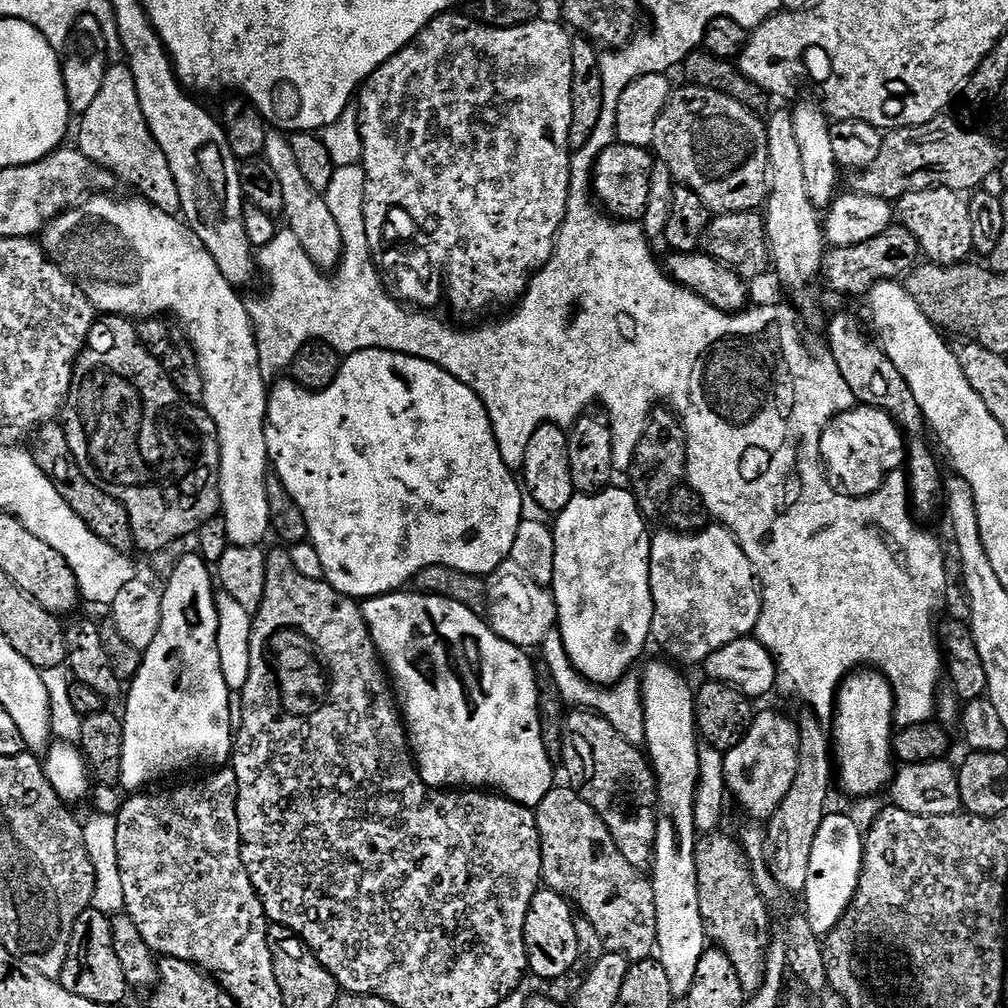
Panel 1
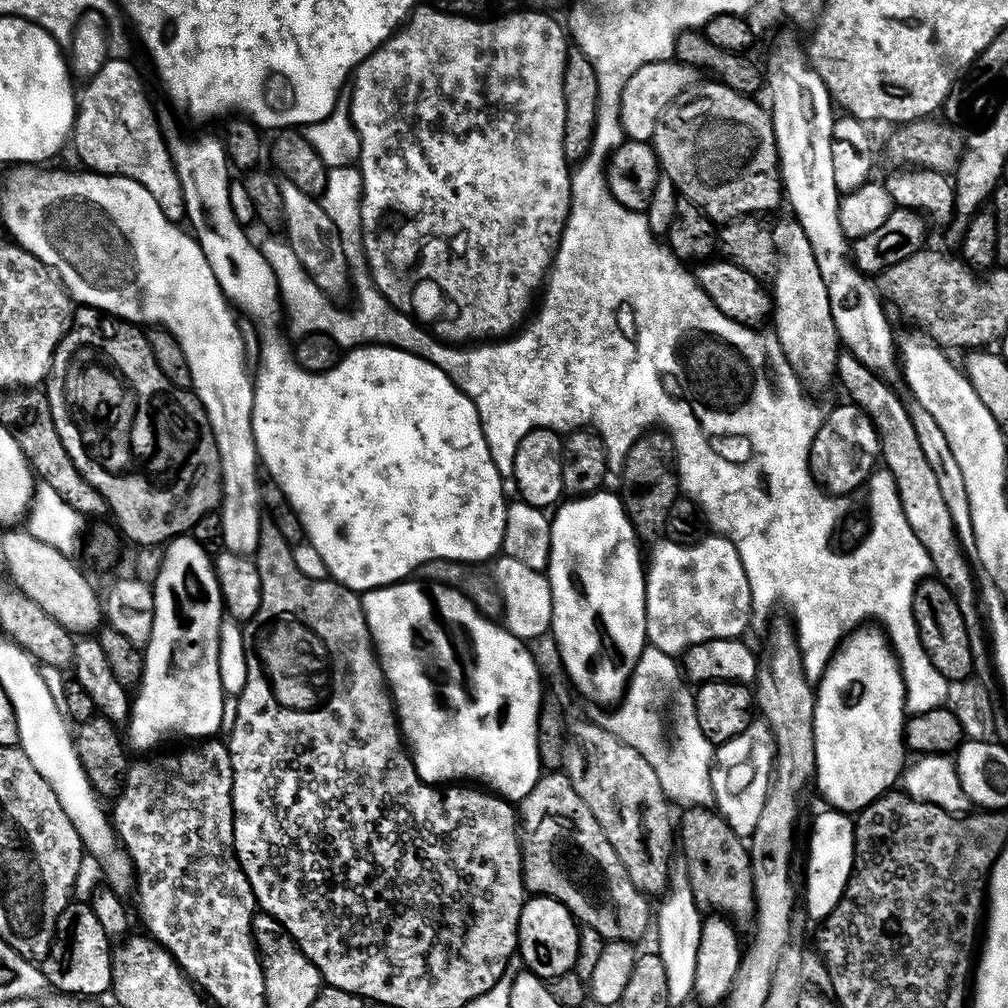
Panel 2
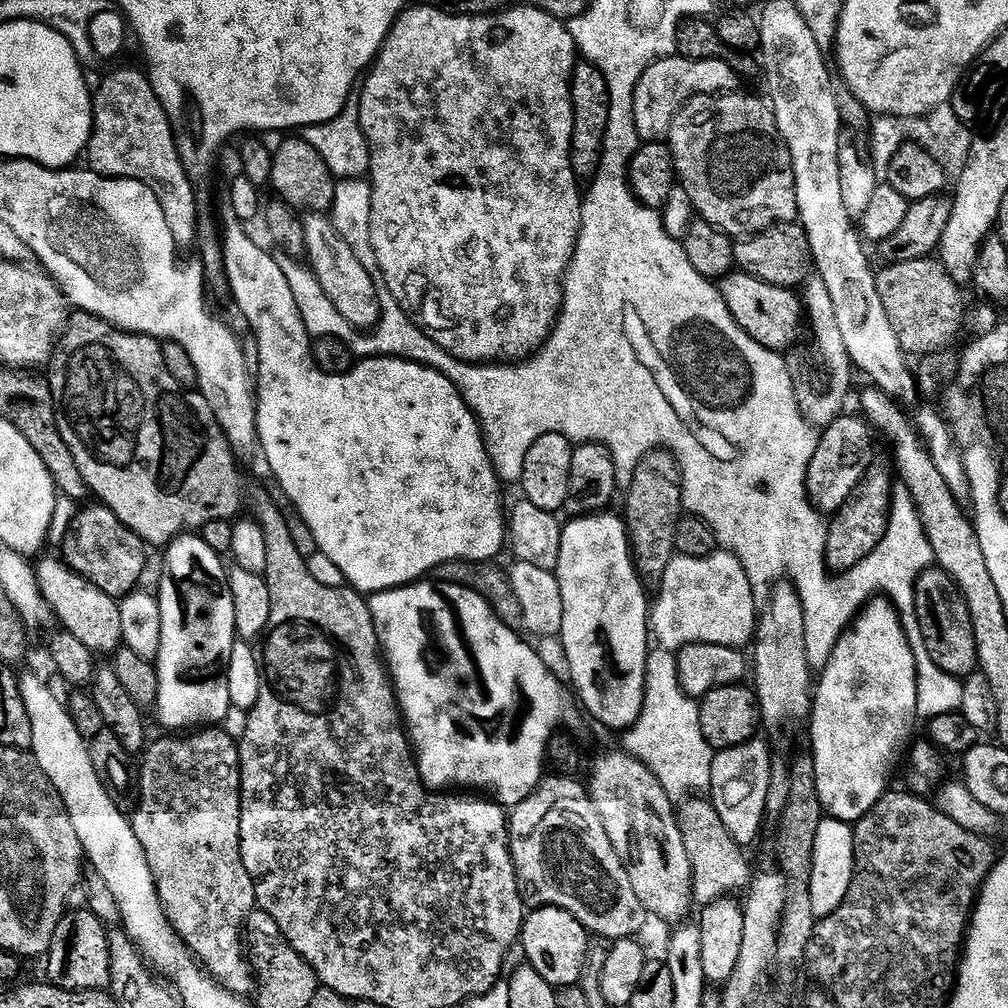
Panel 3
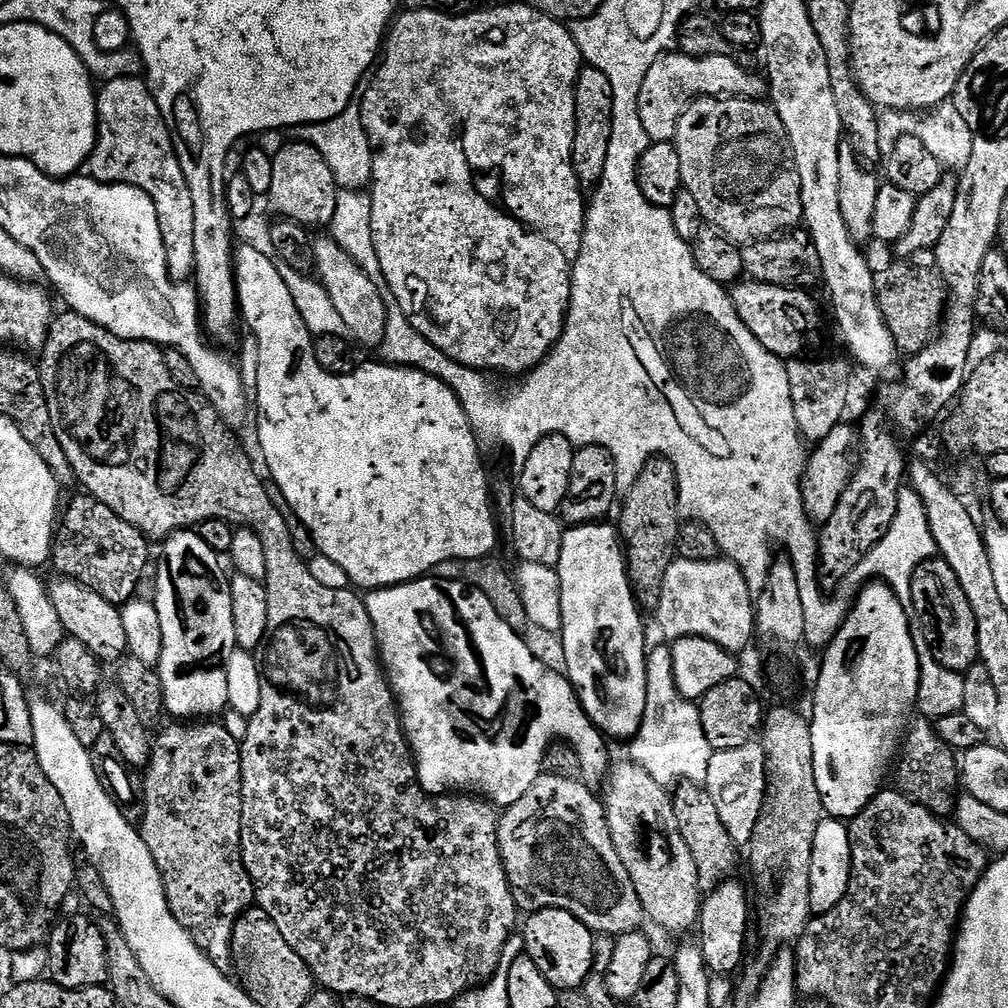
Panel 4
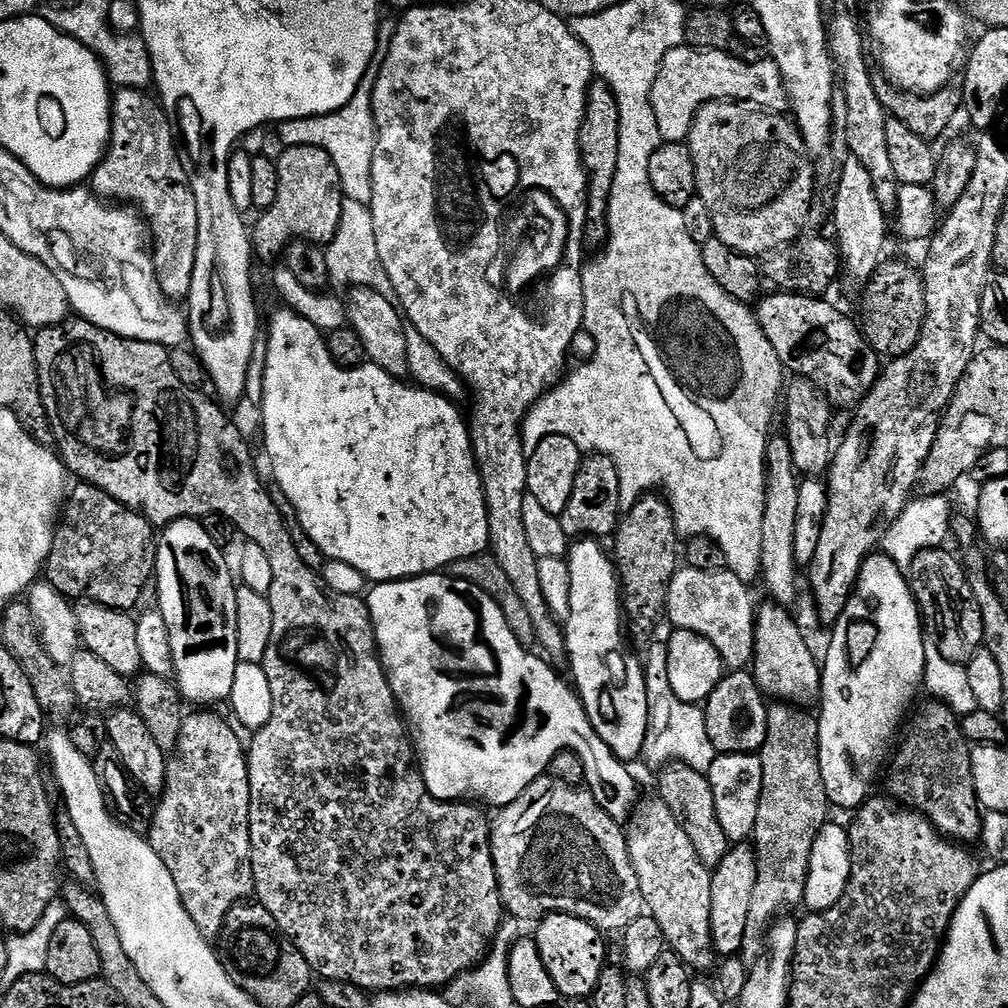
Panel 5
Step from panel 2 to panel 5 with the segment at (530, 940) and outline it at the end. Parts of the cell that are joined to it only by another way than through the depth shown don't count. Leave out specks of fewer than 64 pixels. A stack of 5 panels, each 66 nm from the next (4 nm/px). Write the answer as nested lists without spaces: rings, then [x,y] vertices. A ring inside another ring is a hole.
[[[550,915],[539,921],[534,939],[542,954],[542,962],[550,978],[554,978],[554,986],[560,991],[561,997],[567,998],[572,992],[581,992],[585,998],[591,997],[606,966],[605,937],[600,929],[585,920],[576,920],[573,916],[569,918],[568,924],[560,924],[560,920]]]

